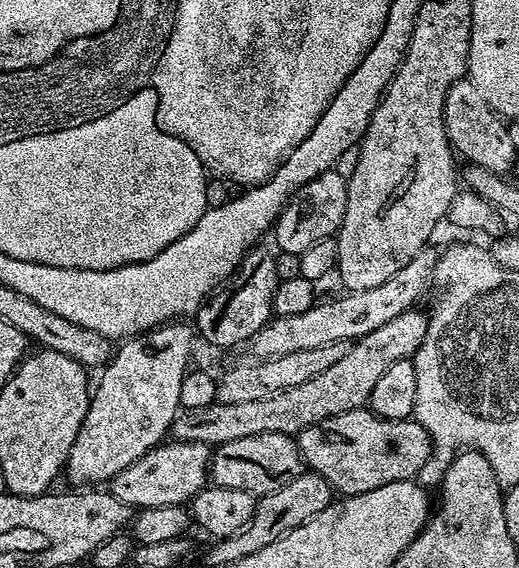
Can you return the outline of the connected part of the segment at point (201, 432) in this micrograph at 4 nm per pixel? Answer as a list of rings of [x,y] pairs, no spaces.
[[[417,310],[404,311],[393,317],[393,321],[385,321],[381,329],[373,329],[373,333],[354,340],[340,359],[333,360],[328,367],[320,366],[315,374],[301,381],[301,385],[260,393],[249,399],[216,401],[204,408],[184,410],[175,416],[170,434],[176,440],[200,445],[218,445],[261,433],[295,437],[309,425],[317,425],[317,421],[362,408],[381,373],[385,373],[389,365],[412,356],[422,346],[428,316]]]

